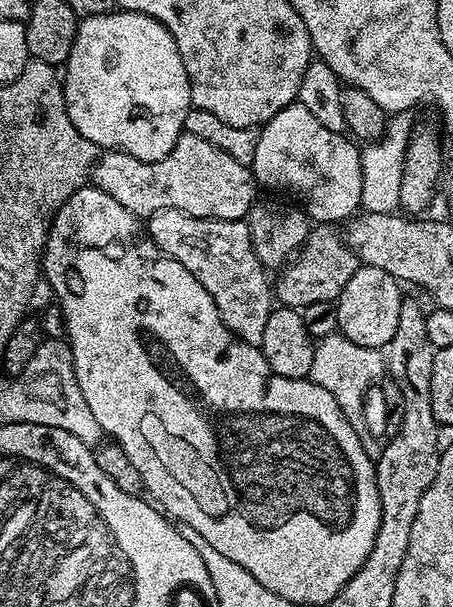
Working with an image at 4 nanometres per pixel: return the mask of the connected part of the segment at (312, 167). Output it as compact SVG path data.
M298 102L282 108L269 123L260 129L257 151L251 165L252 176L260 187L277 188L297 192L303 197L302 205L308 219L314 223L329 220L346 221L356 215L363 189L363 158L354 139L343 132L325 129L321 122Z

